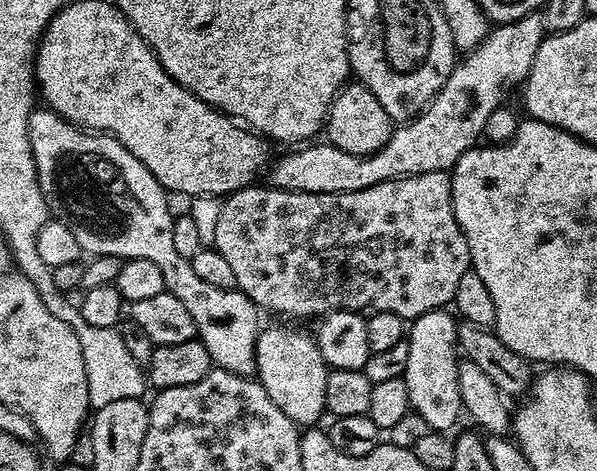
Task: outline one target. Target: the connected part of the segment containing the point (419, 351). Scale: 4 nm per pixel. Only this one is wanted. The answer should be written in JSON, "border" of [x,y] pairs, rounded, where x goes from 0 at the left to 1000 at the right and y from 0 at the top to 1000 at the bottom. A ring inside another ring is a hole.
{"border":[[[749,654],[722,656],[695,675],[680,707],[683,752],[677,758],[673,798],[683,832],[687,868],[712,890],[719,913],[750,915],[769,885],[774,862],[767,839],[767,779],[774,764],[767,728],[765,675]]]}

